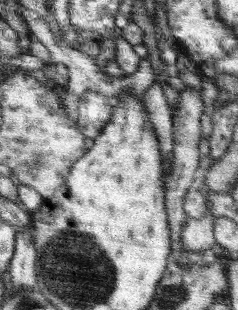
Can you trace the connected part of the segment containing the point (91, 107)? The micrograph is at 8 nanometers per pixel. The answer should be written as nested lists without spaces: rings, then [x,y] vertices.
[[[94,90],[80,96],[79,117],[76,125],[89,138],[97,138],[112,117],[114,104],[110,99]]]

